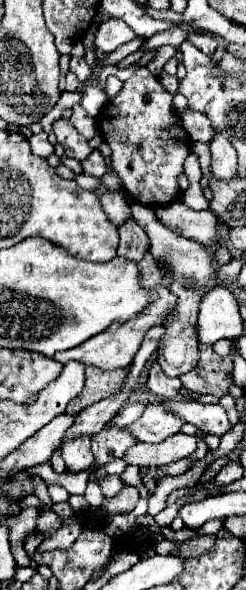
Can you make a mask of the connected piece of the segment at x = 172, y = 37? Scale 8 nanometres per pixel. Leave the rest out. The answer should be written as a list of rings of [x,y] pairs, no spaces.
[[[173,26],[169,30],[159,32],[149,38],[143,45],[145,51],[151,51],[164,45],[179,47],[186,39],[188,32],[180,26]]]

